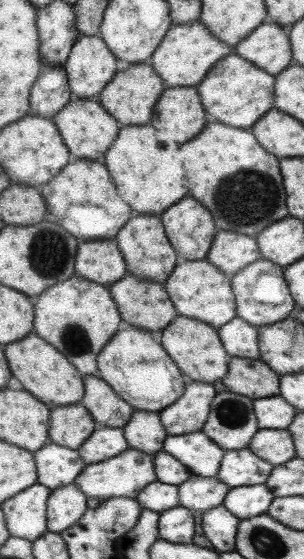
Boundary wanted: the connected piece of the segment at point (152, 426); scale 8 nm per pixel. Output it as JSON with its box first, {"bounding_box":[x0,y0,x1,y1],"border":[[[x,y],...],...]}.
{"bounding_box":[122,410,167,456],"border":[[[133,410],[122,431],[128,447],[151,456],[162,450],[167,437],[157,412]]]}

